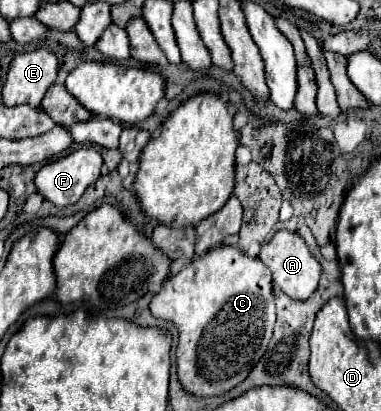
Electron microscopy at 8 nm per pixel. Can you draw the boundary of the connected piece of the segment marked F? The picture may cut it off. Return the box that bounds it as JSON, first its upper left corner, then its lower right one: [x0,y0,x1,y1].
[36,147,102,207]

